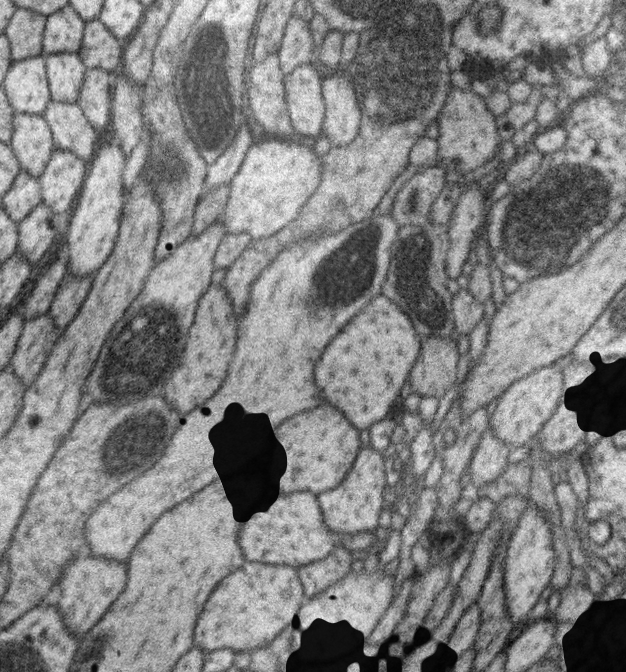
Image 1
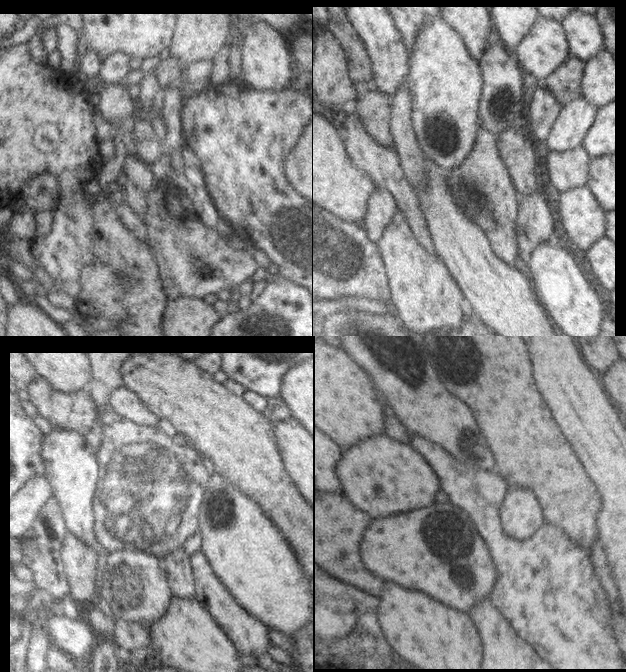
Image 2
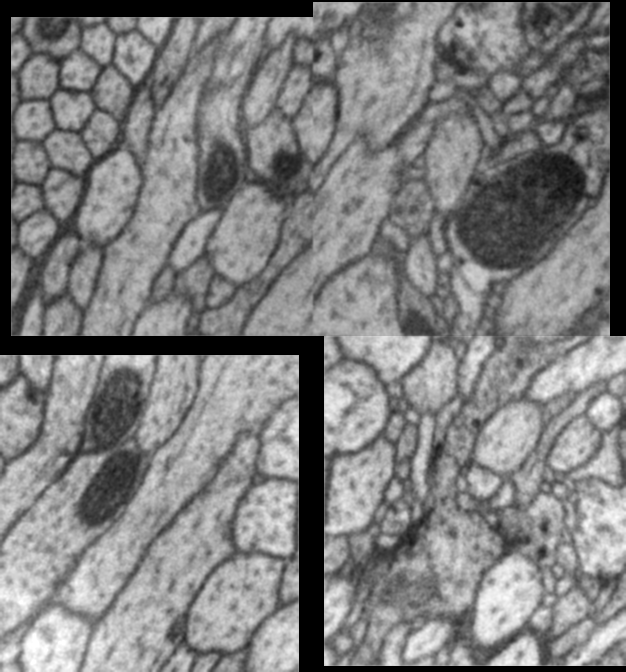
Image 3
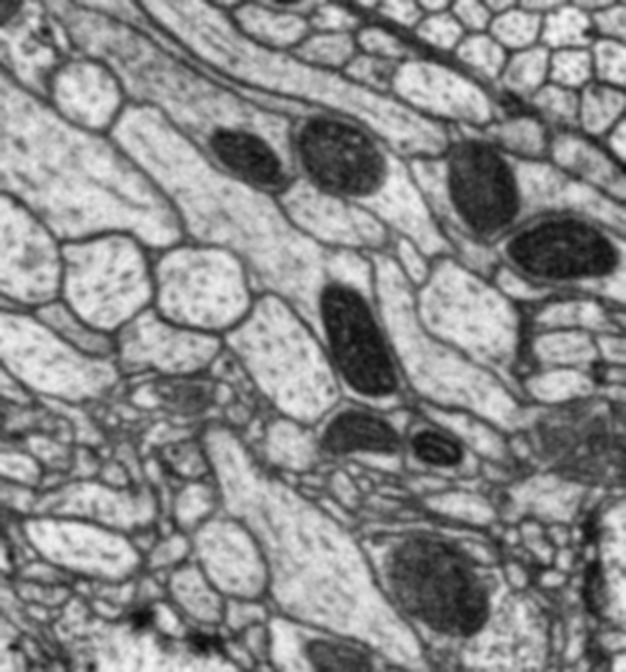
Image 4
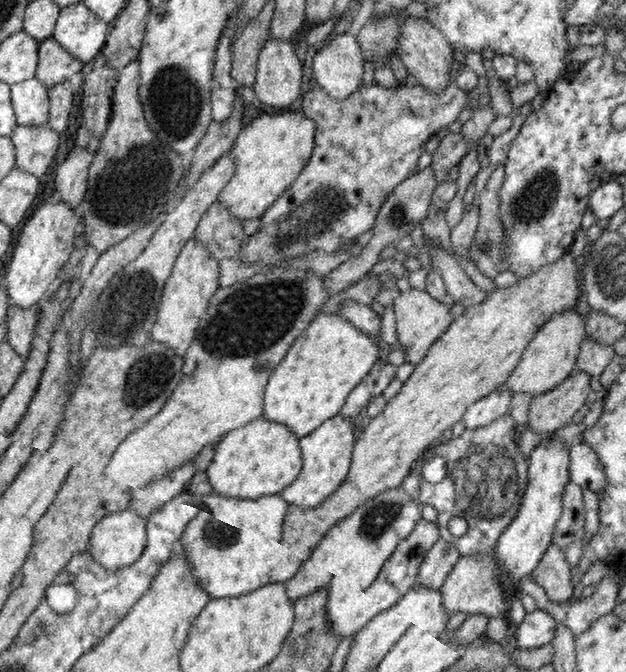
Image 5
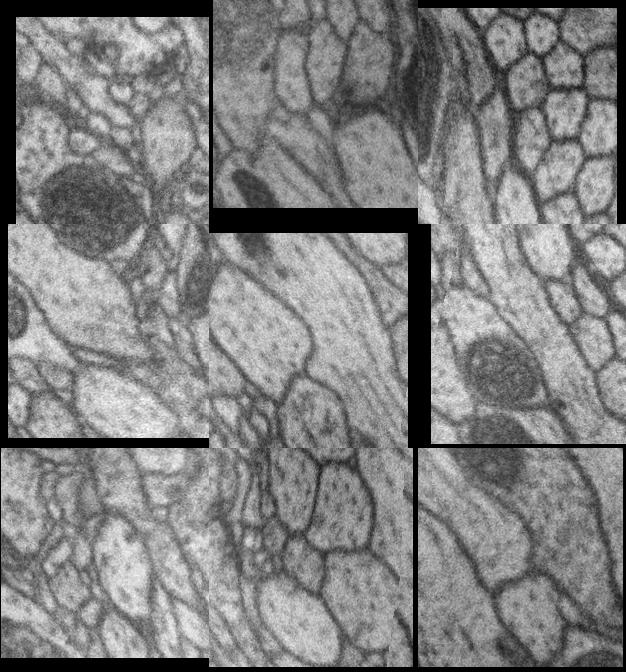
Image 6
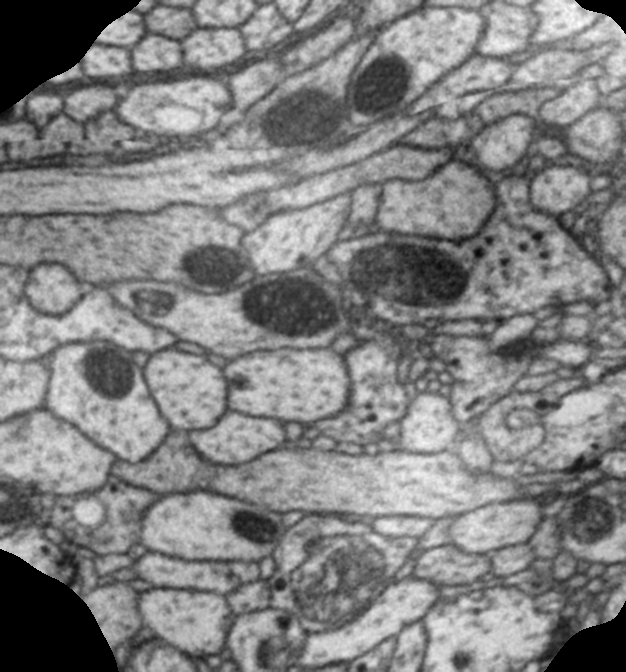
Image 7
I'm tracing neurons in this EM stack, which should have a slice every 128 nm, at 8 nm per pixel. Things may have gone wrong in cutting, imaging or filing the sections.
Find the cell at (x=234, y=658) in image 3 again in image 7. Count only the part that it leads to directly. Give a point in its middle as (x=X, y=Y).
(x=110, y=521)

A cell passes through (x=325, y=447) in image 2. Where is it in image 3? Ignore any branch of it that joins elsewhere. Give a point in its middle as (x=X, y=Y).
(x=358, y=481)

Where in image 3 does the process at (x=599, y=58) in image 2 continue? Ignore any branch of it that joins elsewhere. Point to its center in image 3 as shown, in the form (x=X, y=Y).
(x=78, y=72)

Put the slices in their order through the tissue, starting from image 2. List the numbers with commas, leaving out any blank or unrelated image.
2, 7, 5, 4, 1, 6, 3

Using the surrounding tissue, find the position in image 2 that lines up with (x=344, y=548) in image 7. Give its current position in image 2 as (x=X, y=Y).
(x=157, y=467)

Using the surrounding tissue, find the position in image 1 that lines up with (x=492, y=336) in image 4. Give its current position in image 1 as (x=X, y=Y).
(x=294, y=158)

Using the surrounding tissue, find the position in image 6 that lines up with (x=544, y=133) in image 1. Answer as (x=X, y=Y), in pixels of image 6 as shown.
(x=101, y=135)

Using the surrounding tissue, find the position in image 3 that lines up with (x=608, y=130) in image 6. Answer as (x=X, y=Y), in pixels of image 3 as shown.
(x=22, y=126)

